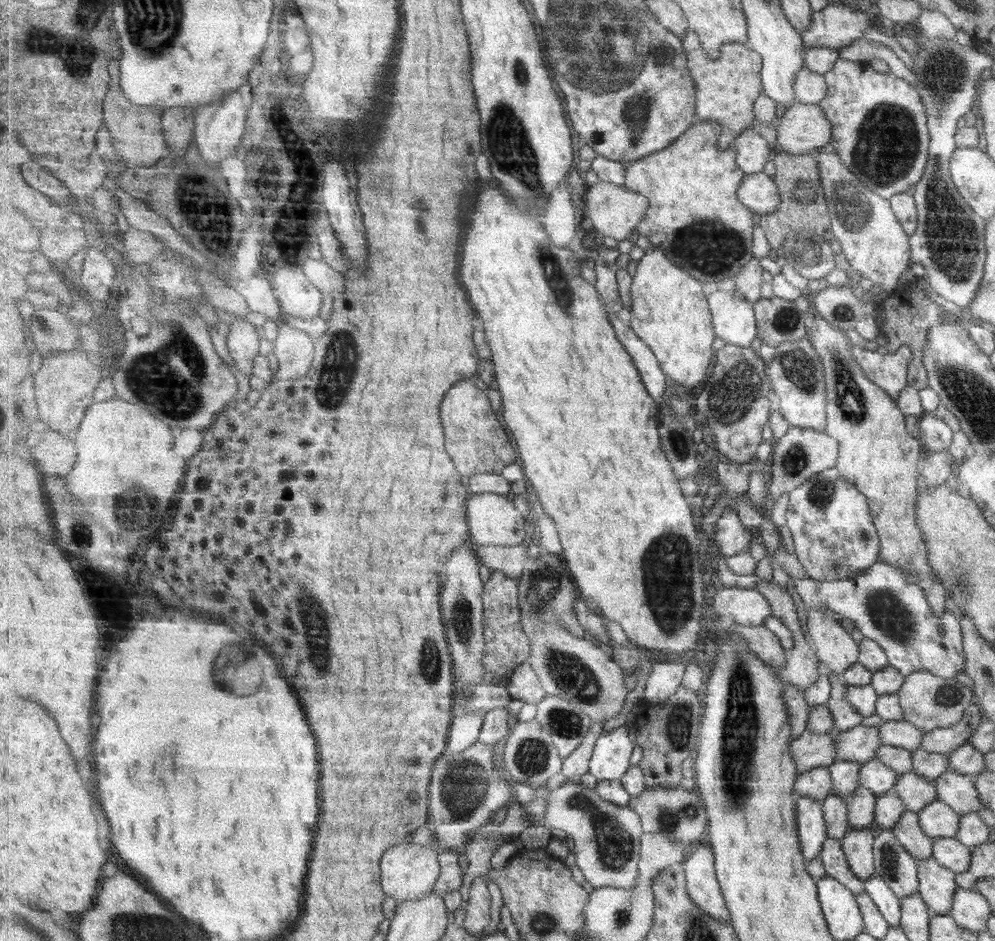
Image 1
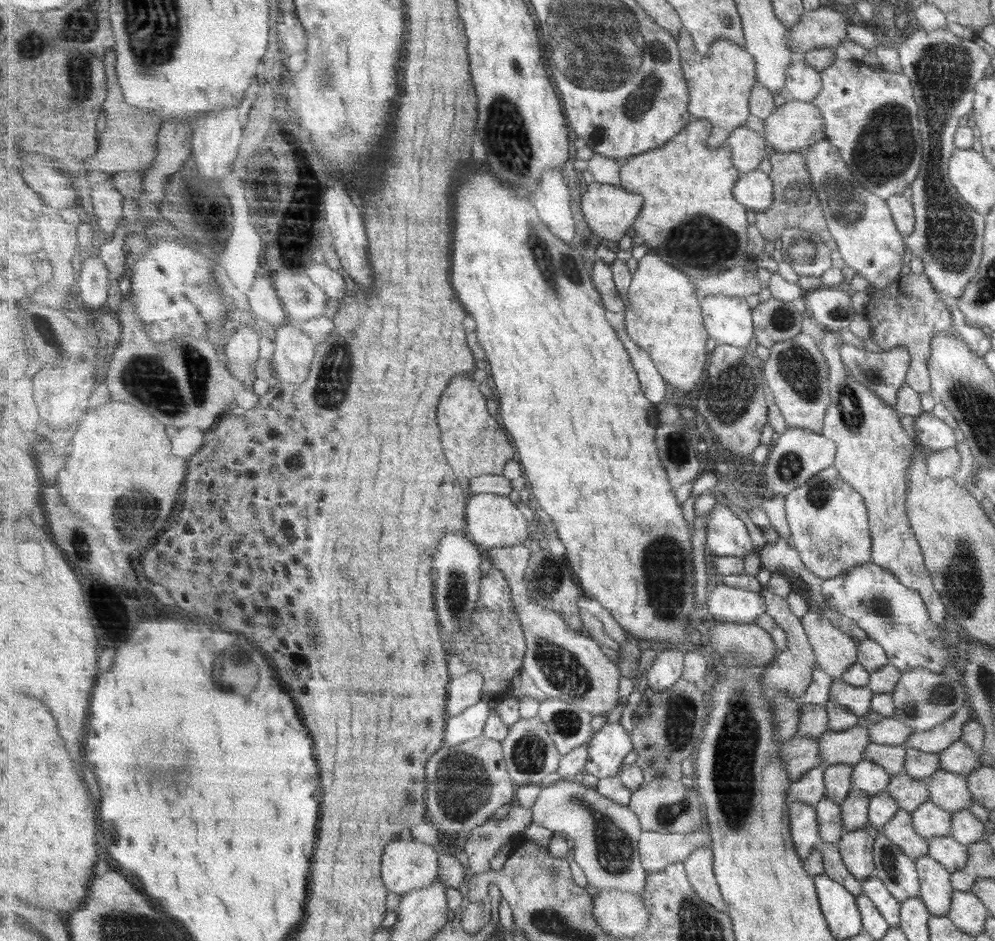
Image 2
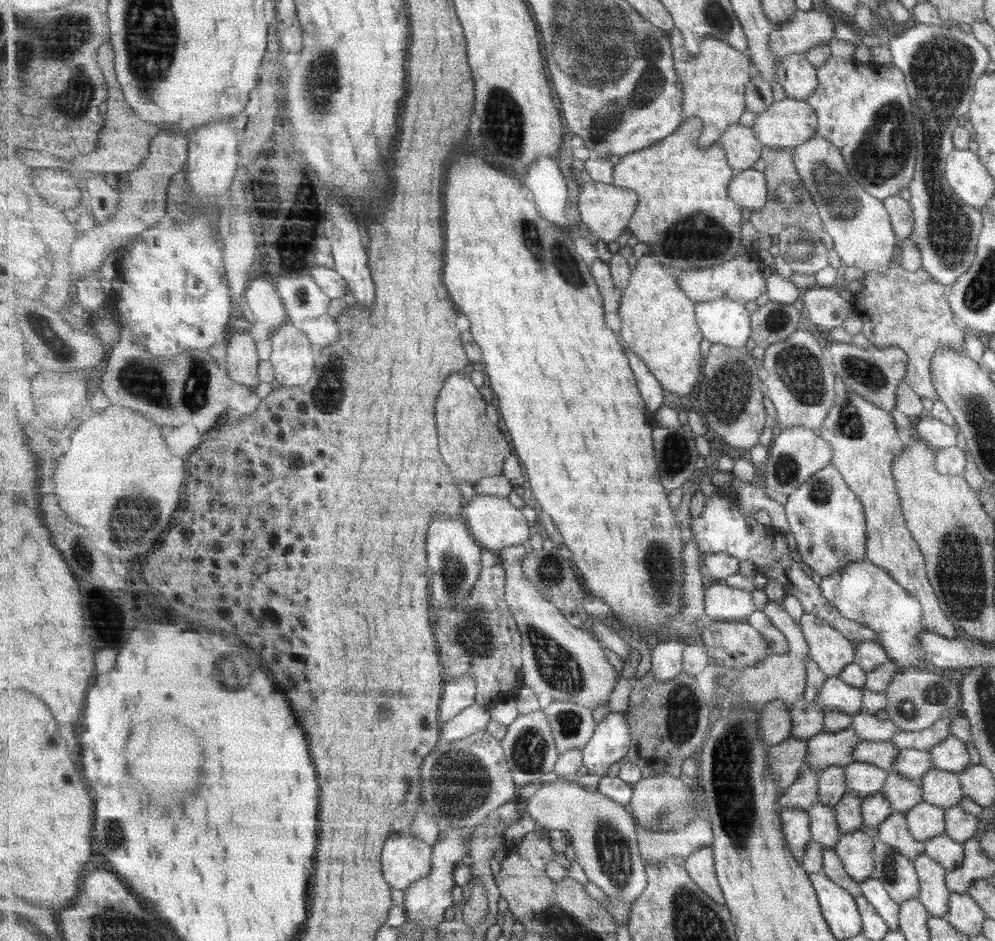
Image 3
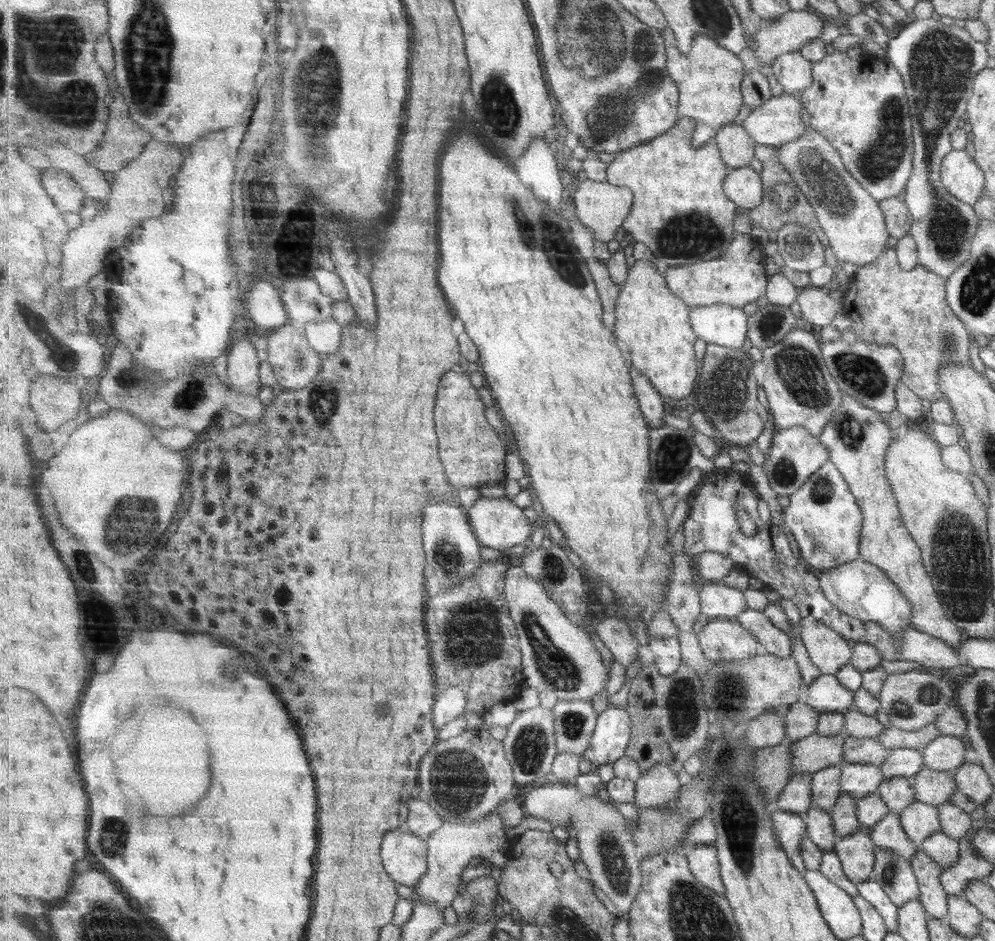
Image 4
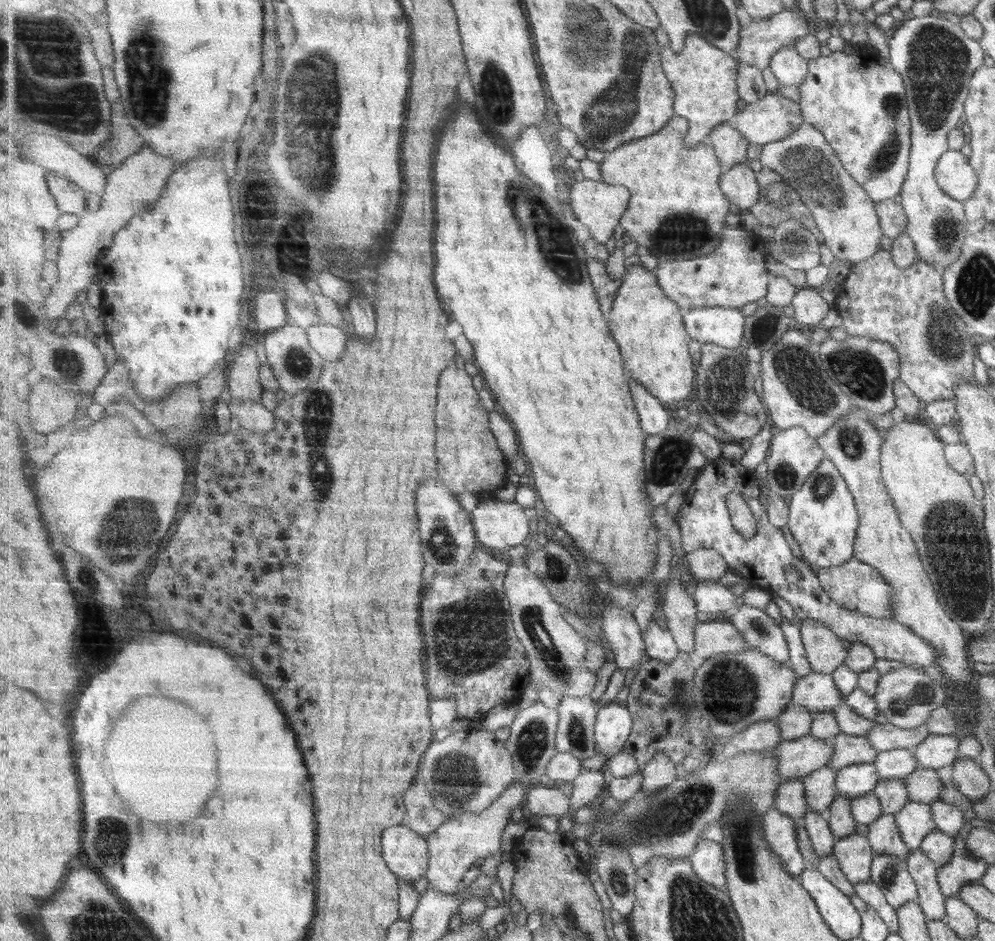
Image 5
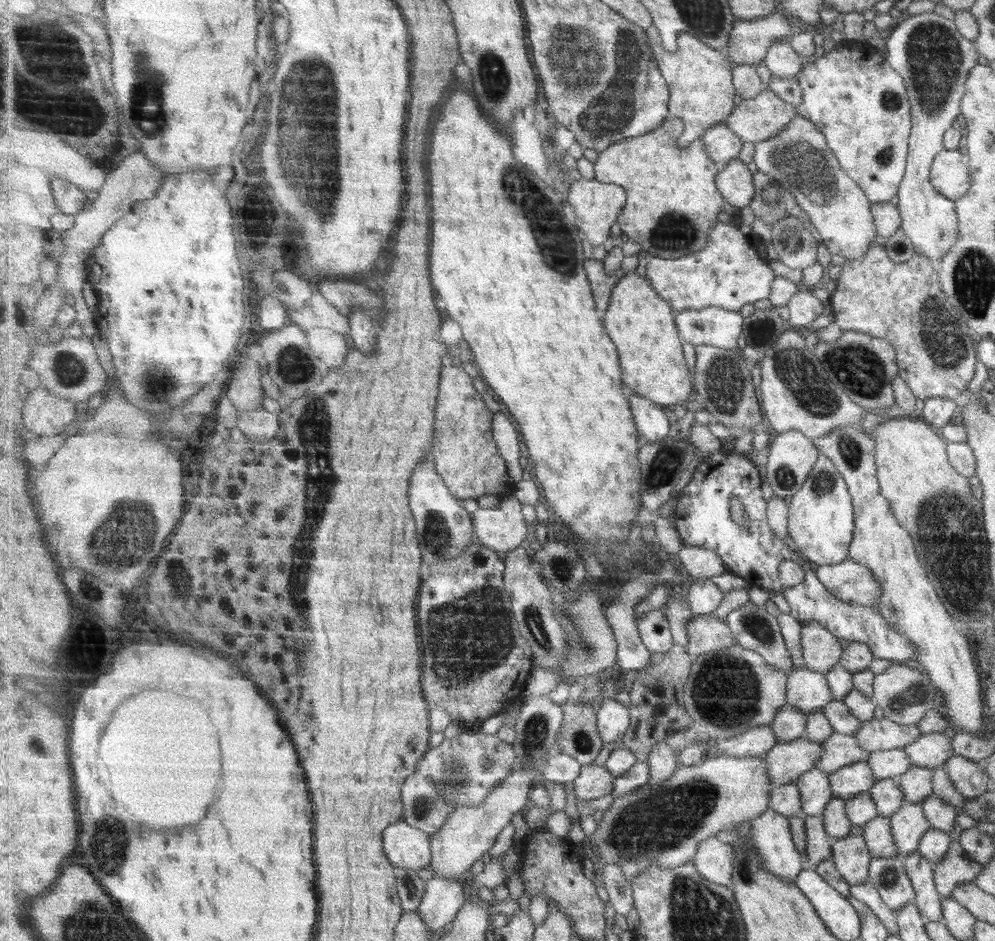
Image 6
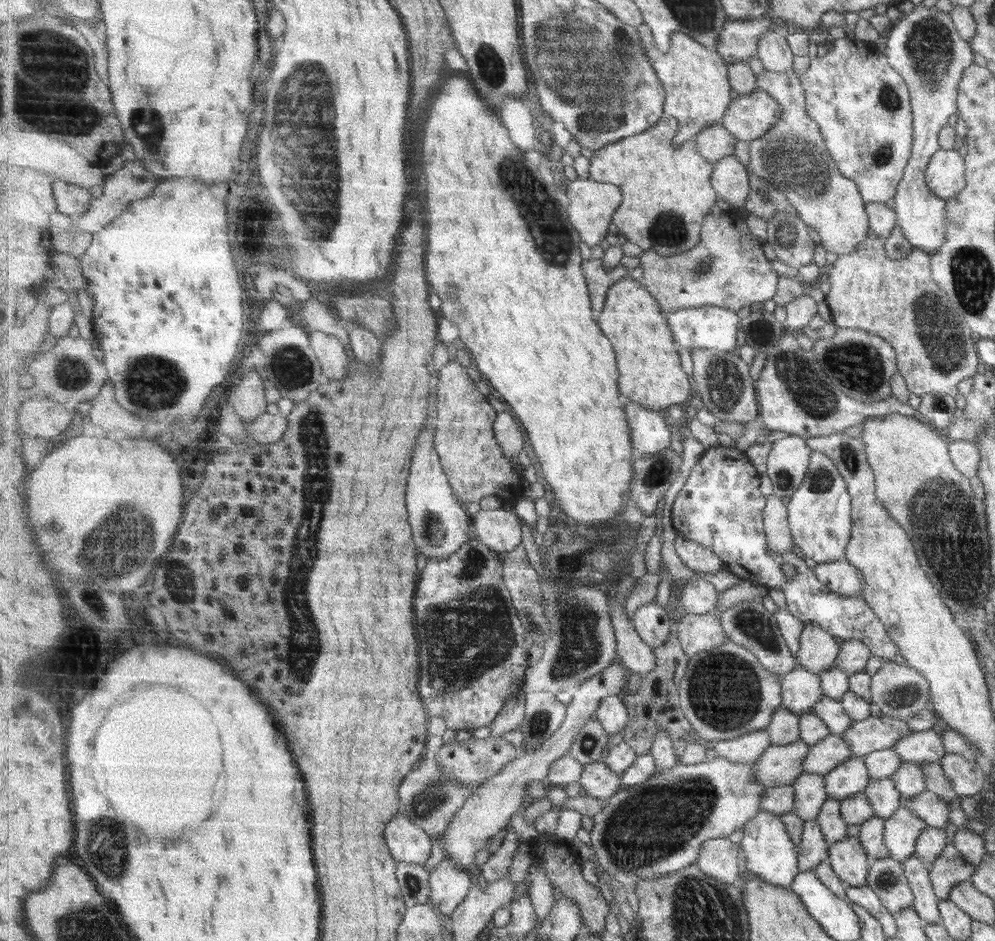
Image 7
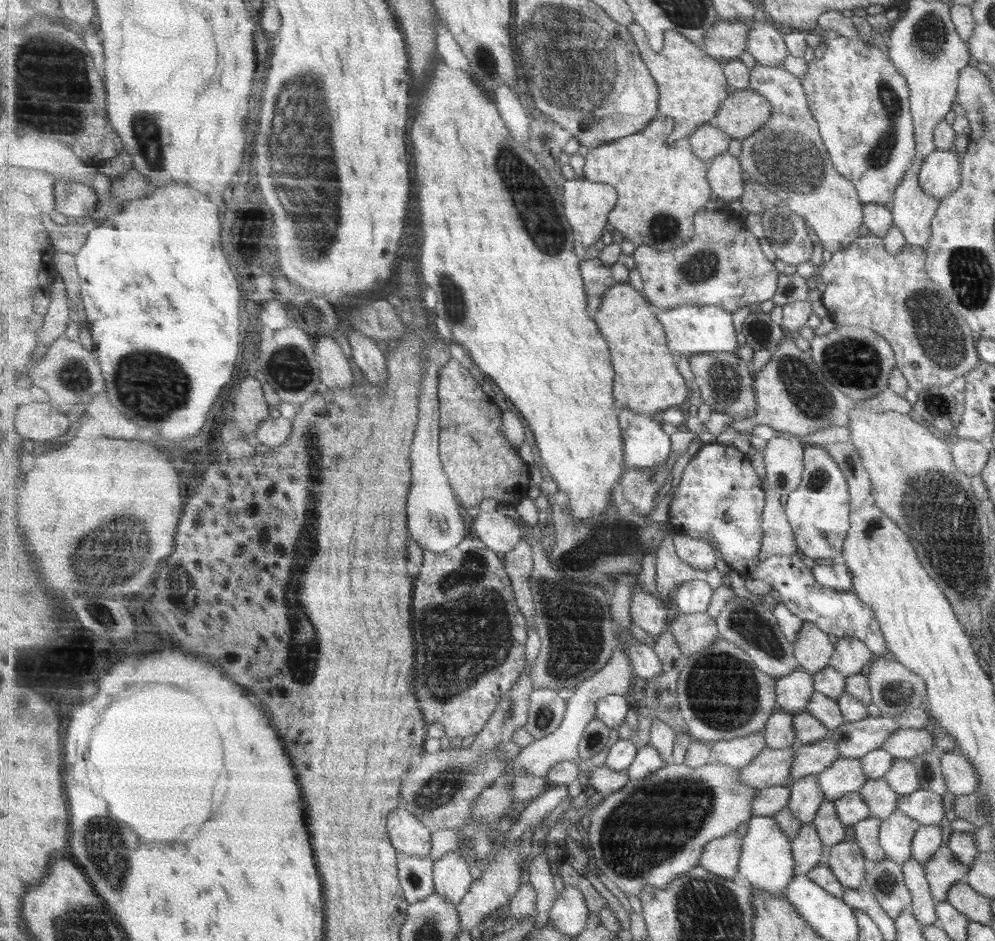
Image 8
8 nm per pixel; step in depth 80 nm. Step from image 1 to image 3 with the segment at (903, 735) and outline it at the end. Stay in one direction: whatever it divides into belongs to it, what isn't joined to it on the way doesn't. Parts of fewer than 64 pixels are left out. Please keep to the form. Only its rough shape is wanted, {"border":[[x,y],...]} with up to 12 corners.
{"border":[[861,710],[850,716],[860,740],[887,742],[898,731],[889,719]]}

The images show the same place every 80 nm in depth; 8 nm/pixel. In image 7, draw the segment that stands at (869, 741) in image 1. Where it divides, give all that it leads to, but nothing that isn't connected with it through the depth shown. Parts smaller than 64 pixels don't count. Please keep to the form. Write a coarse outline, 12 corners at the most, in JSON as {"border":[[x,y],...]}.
{"border":[[772,744],[754,765],[765,788],[792,785],[809,747]]}

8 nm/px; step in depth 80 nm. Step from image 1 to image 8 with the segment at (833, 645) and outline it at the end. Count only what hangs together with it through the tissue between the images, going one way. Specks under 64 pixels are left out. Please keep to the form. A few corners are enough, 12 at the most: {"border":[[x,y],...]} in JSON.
{"border":[[802,621],[795,660],[810,675],[828,664],[833,644],[818,625]]}

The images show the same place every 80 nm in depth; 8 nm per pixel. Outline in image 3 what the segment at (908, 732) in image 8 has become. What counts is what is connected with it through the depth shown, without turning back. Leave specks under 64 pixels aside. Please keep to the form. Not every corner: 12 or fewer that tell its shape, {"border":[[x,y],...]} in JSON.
{"border":[[949,735],[929,750],[933,768],[958,775],[971,764]]}

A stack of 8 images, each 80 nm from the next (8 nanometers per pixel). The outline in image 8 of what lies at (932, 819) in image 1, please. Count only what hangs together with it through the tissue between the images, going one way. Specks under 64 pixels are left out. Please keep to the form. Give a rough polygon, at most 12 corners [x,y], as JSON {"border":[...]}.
{"border":[[895,809],[880,821],[877,844],[903,865],[920,824]]}

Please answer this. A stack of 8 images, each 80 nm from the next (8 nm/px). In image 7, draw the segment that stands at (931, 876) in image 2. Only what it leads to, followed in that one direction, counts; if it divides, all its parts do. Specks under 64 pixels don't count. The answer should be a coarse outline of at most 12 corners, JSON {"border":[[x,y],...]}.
{"border":[[915,856],[902,872],[913,896],[912,910],[926,923],[941,925],[927,878]]}

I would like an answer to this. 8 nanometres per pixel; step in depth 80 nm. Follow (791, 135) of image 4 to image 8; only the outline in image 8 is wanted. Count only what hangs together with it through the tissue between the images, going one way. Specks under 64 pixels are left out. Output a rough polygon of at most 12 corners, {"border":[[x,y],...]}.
{"border":[[753,88],[730,94],[715,124],[731,138],[753,136],[773,105]]}

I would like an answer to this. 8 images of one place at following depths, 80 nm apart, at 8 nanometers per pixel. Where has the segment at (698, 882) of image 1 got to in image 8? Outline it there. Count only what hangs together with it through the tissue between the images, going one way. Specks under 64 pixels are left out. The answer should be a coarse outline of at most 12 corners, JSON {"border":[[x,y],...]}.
{"border":[[737,832],[713,840],[700,866],[739,881],[744,838]]}

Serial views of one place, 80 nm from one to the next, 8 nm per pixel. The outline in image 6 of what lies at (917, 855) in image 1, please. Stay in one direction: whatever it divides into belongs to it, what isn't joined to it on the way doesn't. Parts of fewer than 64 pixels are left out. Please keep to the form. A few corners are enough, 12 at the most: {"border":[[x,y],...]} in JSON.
{"border":[[877,815],[863,826],[870,857],[899,856],[888,819]]}

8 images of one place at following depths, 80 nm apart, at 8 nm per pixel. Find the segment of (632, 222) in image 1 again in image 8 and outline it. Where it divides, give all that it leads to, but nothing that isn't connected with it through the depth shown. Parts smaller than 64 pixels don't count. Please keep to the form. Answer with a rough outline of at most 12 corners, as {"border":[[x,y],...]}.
{"border":[[563,184],[565,216],[585,246],[603,238],[618,203],[611,184]]}

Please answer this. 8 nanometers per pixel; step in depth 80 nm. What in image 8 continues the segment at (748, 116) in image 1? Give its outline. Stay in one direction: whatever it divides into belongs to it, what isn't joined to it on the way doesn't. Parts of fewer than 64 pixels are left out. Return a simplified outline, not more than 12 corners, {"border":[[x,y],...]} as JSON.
{"border":[[629,28],[658,84],[673,144],[714,124],[730,95],[723,65],[682,32],[653,52]]}

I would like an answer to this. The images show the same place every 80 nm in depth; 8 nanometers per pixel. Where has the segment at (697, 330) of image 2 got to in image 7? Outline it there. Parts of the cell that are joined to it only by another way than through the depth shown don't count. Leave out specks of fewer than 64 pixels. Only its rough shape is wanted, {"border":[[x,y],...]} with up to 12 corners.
{"border":[[627,276],[598,322],[619,394],[666,413],[691,400],[662,304]]}

